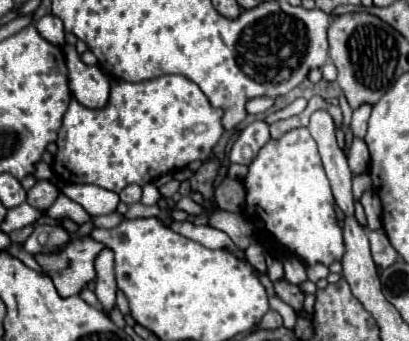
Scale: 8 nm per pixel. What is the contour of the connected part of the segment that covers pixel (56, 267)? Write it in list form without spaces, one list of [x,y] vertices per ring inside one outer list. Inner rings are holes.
[[[92,236],[72,238],[62,250],[48,254],[34,254],[36,262],[42,268],[42,274],[48,276],[62,298],[78,296],[90,282],[96,280],[94,260],[106,246],[96,242]]]

